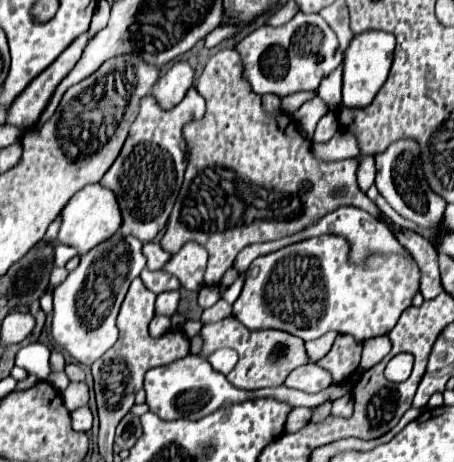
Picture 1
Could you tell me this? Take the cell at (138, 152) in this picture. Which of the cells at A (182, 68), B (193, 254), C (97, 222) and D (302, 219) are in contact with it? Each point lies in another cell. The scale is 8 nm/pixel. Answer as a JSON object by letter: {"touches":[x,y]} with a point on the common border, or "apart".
{"A":{"touches":[171,107]},"B":"apart","C":{"touches":[116,201]},"D":{"touches":[187,150]}}

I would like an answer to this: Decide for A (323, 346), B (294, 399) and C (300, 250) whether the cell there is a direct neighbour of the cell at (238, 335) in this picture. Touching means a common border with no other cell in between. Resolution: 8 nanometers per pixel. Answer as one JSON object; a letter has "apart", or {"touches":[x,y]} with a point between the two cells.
{"A":{"touches":[306,352]},"B":{"touches":[247,389]},"C":{"touches":[267,328]}}

